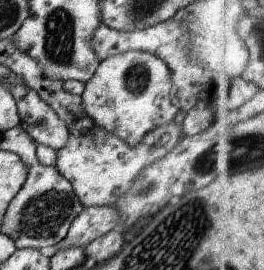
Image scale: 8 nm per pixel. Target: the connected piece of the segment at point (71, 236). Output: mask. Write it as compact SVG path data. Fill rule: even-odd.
M84 207L74 219L67 235L56 245L56 252L70 247L86 248L95 238L117 230L117 210L114 207Z

